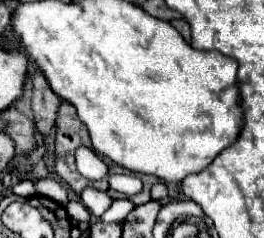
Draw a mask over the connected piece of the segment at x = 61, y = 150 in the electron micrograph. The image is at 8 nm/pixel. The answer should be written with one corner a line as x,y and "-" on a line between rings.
62,102
58,108
58,118
56,118
56,172
58,176
74,190
74,194
82,194
84,188
96,188
96,190
106,192
114,200
124,198
124,194
110,188
108,178
94,182
78,174
74,152
80,146
92,148
88,128
78,120
74,106
68,102

